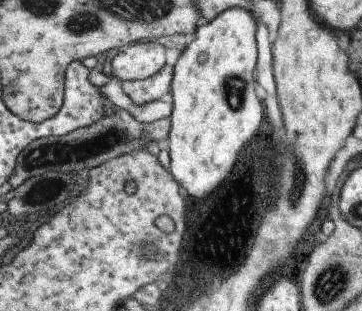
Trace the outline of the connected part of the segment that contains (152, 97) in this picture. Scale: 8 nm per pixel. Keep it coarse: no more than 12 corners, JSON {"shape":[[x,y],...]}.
{"shape":[[174,68],[148,80],[120,82],[124,94],[146,106],[168,98]]}

